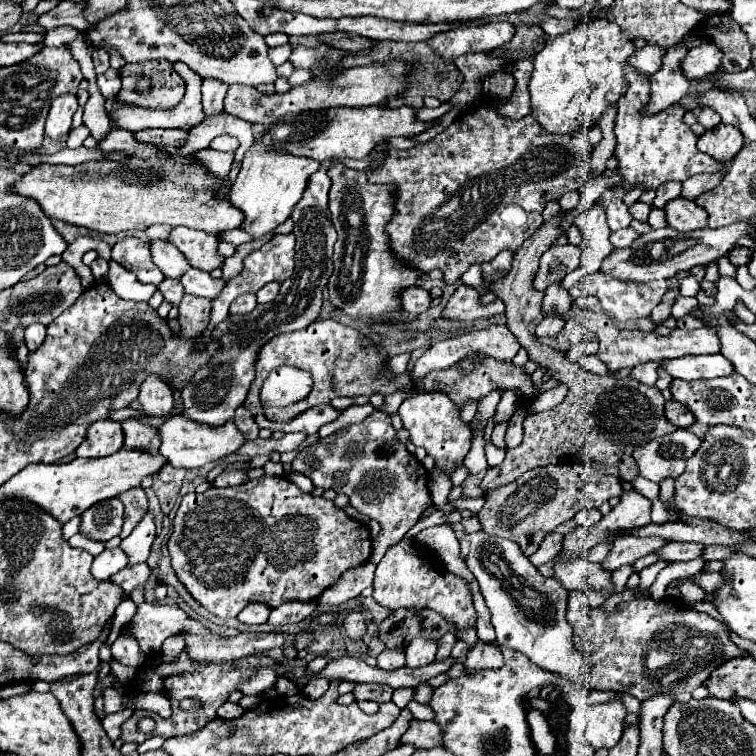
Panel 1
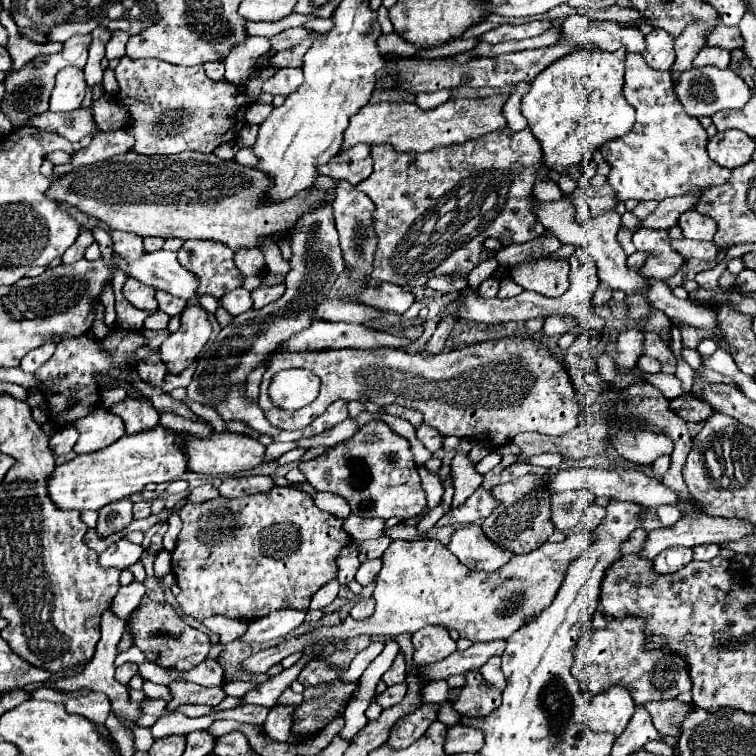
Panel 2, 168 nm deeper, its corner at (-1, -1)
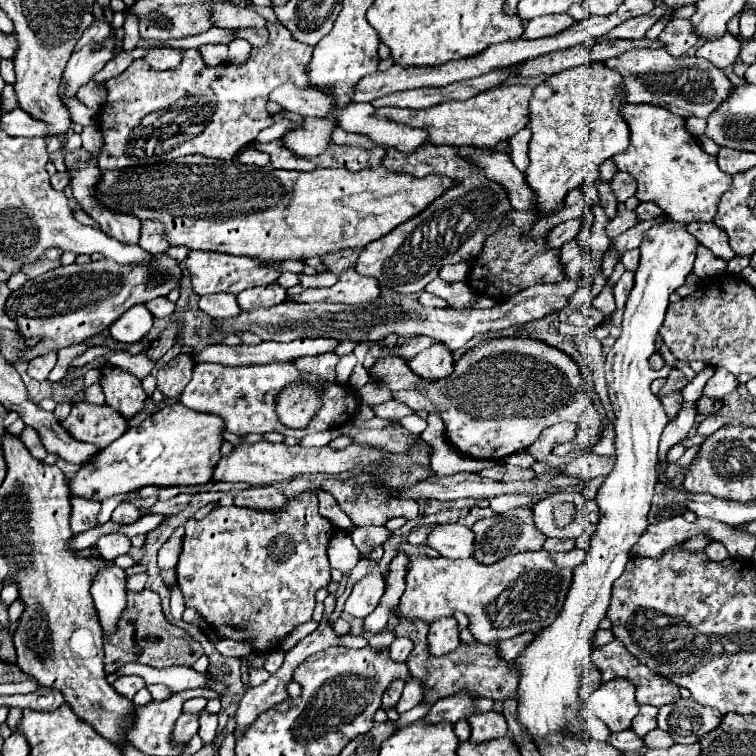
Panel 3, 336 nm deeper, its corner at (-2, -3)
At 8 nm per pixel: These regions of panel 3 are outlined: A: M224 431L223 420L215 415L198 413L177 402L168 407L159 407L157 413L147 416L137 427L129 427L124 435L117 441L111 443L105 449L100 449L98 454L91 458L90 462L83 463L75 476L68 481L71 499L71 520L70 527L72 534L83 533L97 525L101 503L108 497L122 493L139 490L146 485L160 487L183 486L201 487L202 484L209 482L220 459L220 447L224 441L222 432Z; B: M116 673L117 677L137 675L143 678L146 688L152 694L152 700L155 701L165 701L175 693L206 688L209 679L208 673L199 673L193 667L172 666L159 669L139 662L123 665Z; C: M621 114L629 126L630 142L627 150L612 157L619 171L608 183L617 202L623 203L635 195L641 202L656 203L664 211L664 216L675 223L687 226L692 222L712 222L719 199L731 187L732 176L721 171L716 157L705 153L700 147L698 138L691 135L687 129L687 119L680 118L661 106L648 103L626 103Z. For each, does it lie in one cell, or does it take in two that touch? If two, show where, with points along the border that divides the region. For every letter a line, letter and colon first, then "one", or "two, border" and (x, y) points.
A: two, border (72, 497), (86, 498), (100, 501)
B: two, border (146, 684), (160, 682), (174, 693)
C: two, border (619, 171), (628, 173), (635, 180), (634, 194)

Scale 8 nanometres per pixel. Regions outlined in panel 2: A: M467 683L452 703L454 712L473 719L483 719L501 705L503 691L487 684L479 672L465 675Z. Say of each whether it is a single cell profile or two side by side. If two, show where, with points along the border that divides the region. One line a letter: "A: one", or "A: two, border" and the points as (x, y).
A: one

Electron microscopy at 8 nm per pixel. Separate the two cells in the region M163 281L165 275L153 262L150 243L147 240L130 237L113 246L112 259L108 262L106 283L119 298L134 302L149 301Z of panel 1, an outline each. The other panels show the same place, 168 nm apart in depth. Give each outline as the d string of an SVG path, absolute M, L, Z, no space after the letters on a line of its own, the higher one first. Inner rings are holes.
M130 237L117 242L112 248L112 259L134 272L142 283L158 287L165 281L165 275L152 260L150 243L145 239Z
M111 259L108 262L108 273L106 283L119 298L134 302L149 301L158 287L153 284L142 283L134 272L123 268L116 260Z

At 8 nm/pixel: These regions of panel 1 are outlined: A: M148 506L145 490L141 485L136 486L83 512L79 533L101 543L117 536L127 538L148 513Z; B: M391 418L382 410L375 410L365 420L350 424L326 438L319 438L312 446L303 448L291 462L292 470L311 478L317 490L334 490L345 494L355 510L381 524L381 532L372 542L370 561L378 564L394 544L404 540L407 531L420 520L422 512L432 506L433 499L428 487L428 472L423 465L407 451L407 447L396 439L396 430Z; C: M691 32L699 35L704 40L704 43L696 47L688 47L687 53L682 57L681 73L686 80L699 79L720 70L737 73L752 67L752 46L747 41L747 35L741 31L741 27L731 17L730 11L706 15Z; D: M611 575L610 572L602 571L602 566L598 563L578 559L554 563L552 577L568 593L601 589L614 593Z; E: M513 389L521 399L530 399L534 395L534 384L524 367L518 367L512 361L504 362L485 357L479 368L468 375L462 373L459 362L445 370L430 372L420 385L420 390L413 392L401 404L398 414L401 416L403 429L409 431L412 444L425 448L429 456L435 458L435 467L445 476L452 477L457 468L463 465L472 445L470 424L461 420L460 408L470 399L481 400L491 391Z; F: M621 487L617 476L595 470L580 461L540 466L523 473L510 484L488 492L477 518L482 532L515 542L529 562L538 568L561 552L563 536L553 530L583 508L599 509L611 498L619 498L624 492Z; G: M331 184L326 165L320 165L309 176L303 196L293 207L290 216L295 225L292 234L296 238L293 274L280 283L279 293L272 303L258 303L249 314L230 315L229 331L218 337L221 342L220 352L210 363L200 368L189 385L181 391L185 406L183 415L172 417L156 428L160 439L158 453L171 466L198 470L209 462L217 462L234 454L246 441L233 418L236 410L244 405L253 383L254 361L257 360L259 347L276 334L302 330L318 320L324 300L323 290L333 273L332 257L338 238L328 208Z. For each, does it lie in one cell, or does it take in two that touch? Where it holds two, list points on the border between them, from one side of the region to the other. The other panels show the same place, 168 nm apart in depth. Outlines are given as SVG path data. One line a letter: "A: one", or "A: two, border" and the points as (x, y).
A: two, border (116, 496), (123, 505), (123, 523), (120, 535)
B: one
C: two, border (704, 41), (713, 43), (722, 53), (721, 69)
D: one
E: two, border (420, 390), (442, 390), (460, 407)
F: two, border (553, 532), (551, 531), (542, 540), (538, 548), (528, 557)
G: two, border (182, 415), (187, 419), (214, 426), (232, 419)

